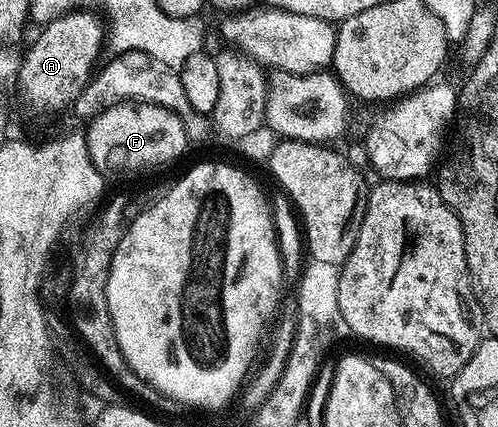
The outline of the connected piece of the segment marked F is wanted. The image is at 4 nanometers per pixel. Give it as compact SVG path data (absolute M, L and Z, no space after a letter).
M144 101L124 103L107 109L88 125L91 126L85 129L85 136L89 147L89 159L93 159L93 167L97 167L97 171L104 175L123 173L126 169L151 169L154 165L167 165L170 161L177 160L186 151L187 140L189 140L183 121L173 111Z

